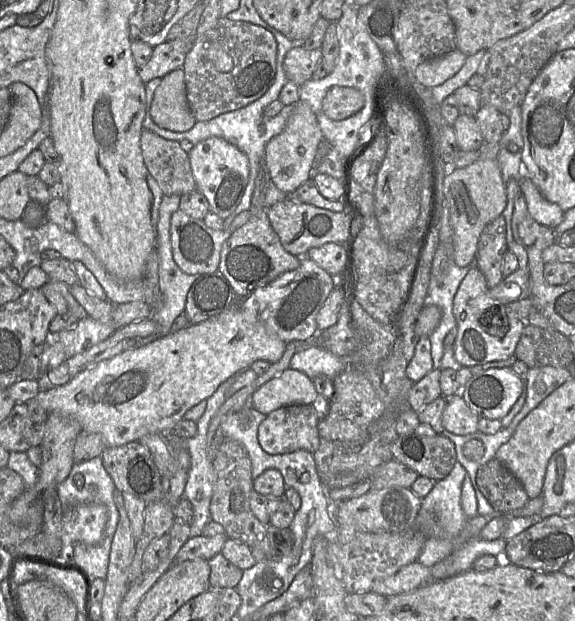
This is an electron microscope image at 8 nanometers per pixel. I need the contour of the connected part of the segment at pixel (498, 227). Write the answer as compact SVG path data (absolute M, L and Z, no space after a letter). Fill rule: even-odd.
M499 216L485 227L476 250L476 267L484 275L490 289L504 279L502 266L507 251L505 218Z

